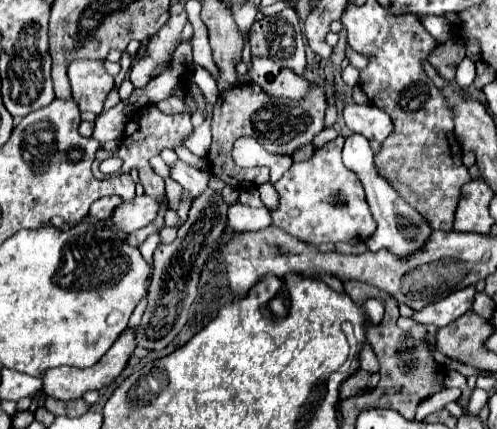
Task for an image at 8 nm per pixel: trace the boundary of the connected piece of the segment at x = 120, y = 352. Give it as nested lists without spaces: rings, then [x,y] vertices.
[[[125,330],[121,334],[121,338],[117,338],[117,342],[113,342],[113,346],[105,352],[105,358],[101,358],[101,362],[97,362],[89,370],[73,370],[73,368],[67,368],[67,366],[45,370],[45,376],[43,376],[43,392],[45,392],[45,396],[61,400],[61,402],[69,402],[69,400],[81,398],[89,390],[101,390],[103,386],[111,384],[121,374],[121,370],[127,366],[129,356],[133,354],[133,348],[135,348],[133,330]]]

